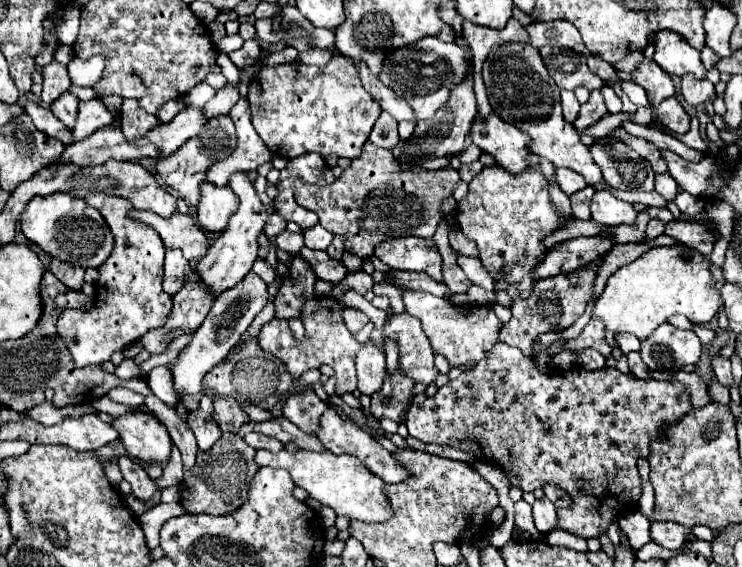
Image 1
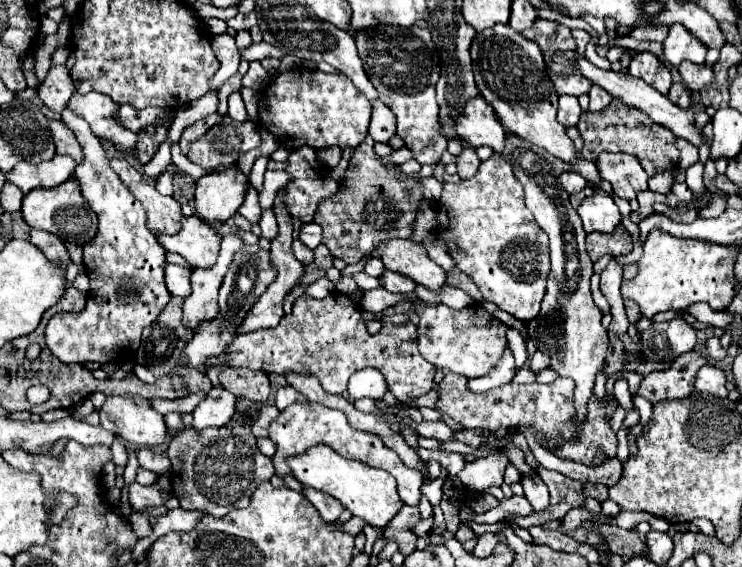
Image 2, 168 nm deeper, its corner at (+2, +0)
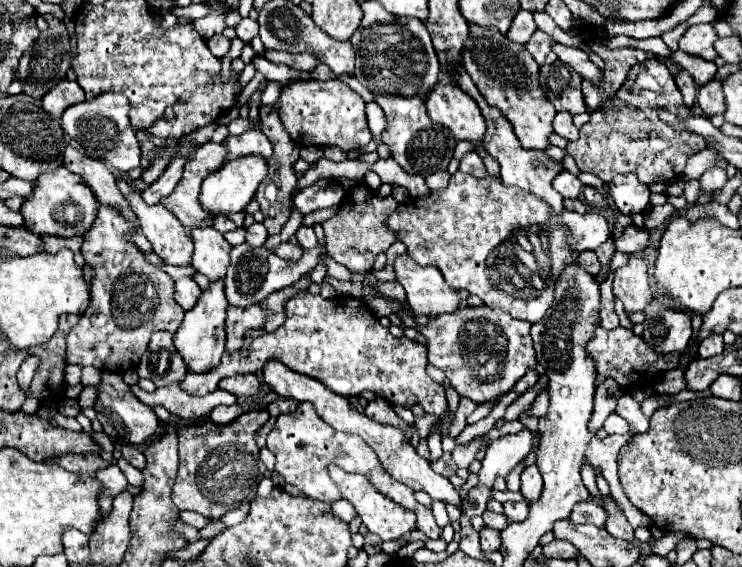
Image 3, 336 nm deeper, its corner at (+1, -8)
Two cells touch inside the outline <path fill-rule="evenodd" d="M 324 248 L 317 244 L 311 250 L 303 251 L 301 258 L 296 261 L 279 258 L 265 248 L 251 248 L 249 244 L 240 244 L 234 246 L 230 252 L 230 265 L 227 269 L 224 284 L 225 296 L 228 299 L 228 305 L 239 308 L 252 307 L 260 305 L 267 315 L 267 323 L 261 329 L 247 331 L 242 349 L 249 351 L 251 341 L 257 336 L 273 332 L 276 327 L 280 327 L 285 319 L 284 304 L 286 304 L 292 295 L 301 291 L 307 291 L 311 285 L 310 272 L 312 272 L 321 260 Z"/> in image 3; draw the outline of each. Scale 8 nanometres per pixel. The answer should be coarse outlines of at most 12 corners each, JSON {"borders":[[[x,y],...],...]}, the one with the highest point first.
{"borders":[[[234,246],[224,284],[228,305],[259,305],[310,275],[324,248],[296,261]],[[310,275],[273,292],[259,303],[267,323],[247,331],[242,349],[249,351],[257,336],[273,332],[285,319],[284,304],[307,291]]]}

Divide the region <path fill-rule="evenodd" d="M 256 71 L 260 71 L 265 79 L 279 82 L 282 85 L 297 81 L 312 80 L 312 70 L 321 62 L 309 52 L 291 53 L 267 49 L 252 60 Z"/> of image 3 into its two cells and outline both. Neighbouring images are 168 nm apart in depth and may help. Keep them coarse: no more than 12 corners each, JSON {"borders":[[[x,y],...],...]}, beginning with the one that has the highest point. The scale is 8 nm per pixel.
{"borders":[[[267,49],[271,62],[312,72],[321,63],[306,51],[291,53]],[[264,55],[252,60],[265,79],[282,85],[312,80],[311,72],[271,62]]]}

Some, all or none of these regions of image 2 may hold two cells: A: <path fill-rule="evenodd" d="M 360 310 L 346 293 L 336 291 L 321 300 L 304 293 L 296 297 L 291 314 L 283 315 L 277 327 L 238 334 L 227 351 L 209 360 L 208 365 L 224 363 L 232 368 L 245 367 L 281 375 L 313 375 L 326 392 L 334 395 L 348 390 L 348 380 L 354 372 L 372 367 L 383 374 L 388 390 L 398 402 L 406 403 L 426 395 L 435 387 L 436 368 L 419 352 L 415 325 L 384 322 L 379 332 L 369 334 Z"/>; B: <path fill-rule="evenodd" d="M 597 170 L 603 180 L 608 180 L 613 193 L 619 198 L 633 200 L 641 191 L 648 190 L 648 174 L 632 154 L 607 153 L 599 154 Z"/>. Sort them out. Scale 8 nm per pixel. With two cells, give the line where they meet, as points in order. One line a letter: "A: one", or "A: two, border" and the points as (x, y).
A: one
B: one

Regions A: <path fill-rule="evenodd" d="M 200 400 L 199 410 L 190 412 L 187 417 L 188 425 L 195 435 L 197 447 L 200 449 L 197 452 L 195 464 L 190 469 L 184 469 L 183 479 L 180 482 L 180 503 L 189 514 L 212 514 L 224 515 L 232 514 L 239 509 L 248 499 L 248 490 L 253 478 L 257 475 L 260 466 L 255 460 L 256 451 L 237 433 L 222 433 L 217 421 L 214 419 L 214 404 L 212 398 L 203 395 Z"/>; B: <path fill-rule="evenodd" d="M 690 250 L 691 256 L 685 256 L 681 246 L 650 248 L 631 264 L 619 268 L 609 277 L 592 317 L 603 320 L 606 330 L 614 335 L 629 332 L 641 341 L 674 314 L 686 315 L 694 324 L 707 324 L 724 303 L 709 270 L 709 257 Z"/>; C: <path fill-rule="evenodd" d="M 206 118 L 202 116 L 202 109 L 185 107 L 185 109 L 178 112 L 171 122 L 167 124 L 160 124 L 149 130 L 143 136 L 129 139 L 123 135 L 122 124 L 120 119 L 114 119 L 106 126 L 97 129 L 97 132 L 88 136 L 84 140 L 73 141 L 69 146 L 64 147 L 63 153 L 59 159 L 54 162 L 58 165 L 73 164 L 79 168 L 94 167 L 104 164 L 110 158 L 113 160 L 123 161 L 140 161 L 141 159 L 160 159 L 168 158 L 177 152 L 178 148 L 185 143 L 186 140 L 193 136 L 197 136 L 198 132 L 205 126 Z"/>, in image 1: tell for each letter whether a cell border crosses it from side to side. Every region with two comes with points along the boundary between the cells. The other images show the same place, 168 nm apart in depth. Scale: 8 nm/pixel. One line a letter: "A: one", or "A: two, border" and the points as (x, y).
A: two, border (222, 433), (211, 447), (199, 449)
B: one
C: one

